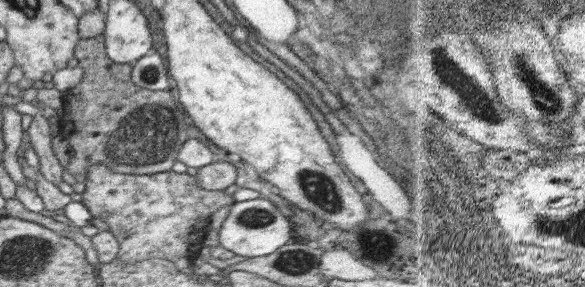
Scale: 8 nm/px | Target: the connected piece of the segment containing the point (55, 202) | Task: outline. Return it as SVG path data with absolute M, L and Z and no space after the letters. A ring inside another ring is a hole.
M20 150L18 151L18 162L24 176L36 182L36 193L42 198L45 209L54 213L62 213L65 205L71 202L71 195L64 194L56 184L50 183L37 166L29 166Z

